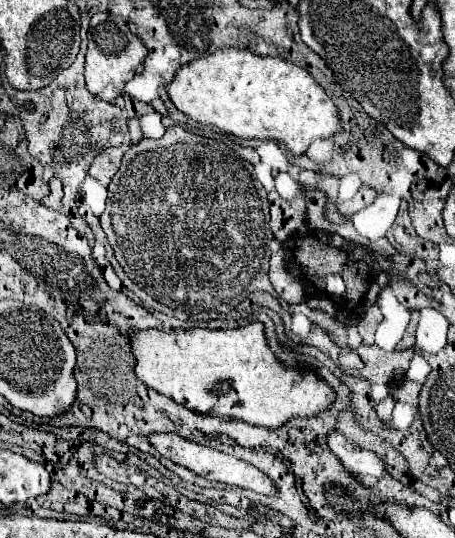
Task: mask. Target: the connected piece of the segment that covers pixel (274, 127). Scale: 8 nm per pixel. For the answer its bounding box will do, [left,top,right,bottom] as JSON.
[166,49,340,155]

